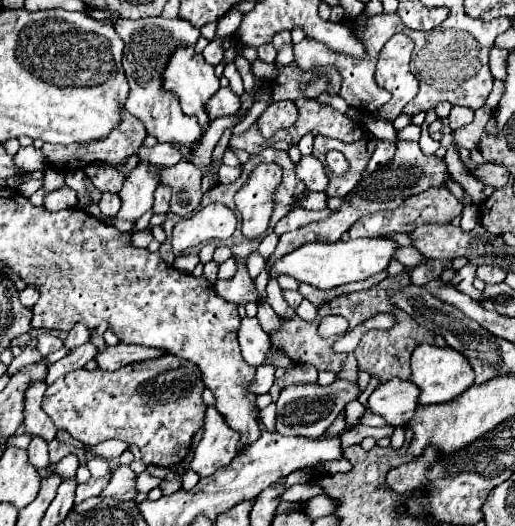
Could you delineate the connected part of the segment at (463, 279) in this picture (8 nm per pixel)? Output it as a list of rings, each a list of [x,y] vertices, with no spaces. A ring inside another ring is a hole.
[[[467,263],[463,269],[455,271],[455,277],[449,281],[449,285],[453,285],[455,289],[459,289],[459,291],[463,291],[465,295],[469,295],[469,297],[473,297],[474,300],[479,301],[479,299],[482,297],[482,292],[477,291],[477,289],[473,287],[475,271],[477,271],[477,267]]]

